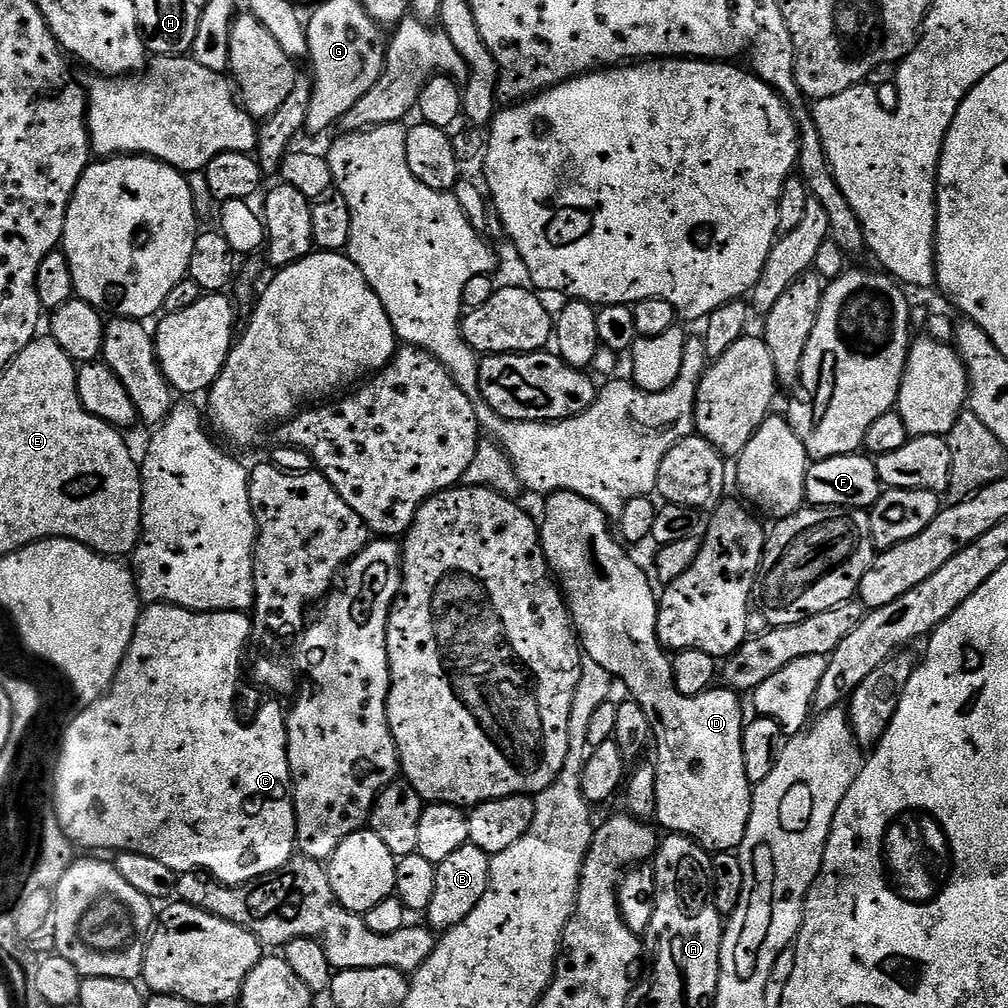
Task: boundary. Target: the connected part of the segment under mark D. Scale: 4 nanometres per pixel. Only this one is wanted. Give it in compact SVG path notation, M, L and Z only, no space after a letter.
M554 492L545 500L548 501L544 504L544 521L541 519L538 524L540 545L544 547L555 579L562 582L583 655L594 658L594 662L598 662L598 666L617 681L624 680L625 686L632 691L629 692L631 699L637 700L652 720L658 786L655 819L660 820L659 827L668 828L664 830L669 833L689 837L713 853L739 849L746 834L754 791L742 762L746 715L740 709L741 697L727 686L713 686L697 696L683 696L676 689L669 653L656 637L655 623L650 622L658 611L657 589L652 589L650 576L648 581L647 574L624 553L625 545L608 533L610 517L597 504L573 492Z

